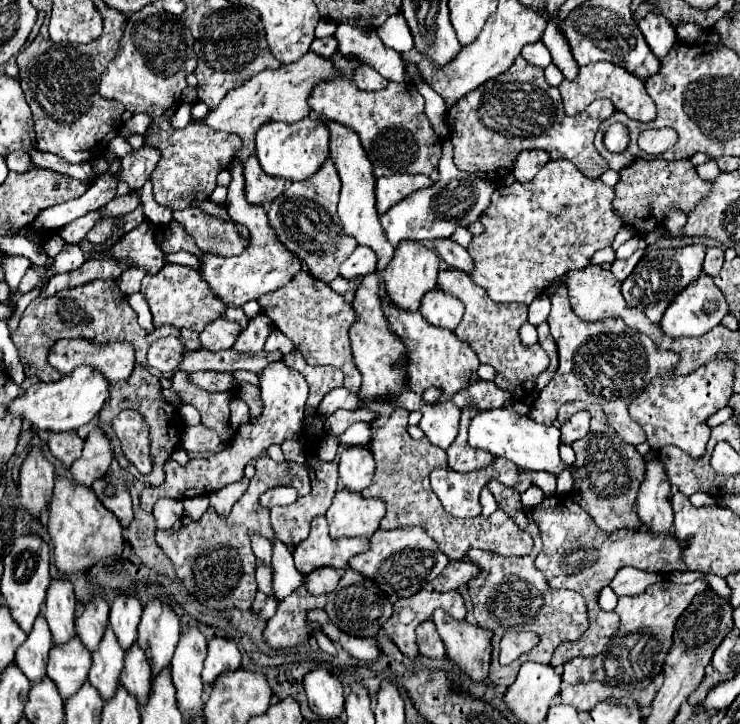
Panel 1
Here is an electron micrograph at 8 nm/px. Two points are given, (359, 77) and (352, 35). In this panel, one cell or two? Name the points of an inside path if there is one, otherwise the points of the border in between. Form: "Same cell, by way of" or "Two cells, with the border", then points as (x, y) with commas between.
Two cells, with the border (360, 62), (367, 64), (367, 67), (373, 68), (374, 70), (376, 70), (376, 72), (379, 72), (384, 78), (386, 78), (386, 80), (389, 81)

